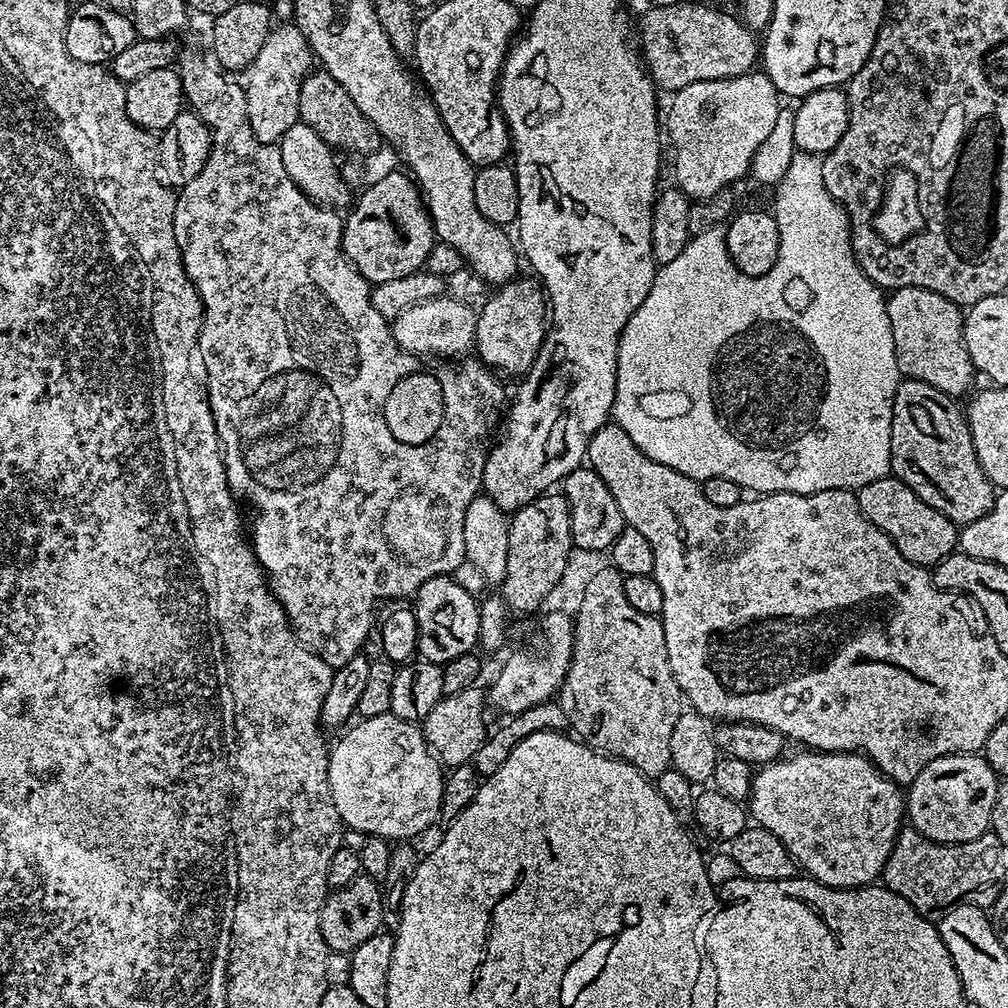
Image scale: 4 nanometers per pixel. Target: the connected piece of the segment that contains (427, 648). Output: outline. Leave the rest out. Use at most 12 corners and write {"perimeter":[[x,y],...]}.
{"perimeter":[[451,575],[417,590],[418,649],[443,666],[473,651],[480,605]]}

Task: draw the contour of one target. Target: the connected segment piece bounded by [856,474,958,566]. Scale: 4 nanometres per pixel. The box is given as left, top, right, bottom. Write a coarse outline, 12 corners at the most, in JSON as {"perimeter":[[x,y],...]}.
{"perimeter":[[893,474],[856,492],[860,512],[921,566],[958,548],[958,528]]}

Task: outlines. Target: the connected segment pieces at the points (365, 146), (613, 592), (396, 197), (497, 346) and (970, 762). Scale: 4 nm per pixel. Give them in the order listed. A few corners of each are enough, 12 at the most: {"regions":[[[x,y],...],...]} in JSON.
{"regions":[[[326,71],[301,84],[299,123],[333,150],[371,154],[376,127]],[[584,584],[568,728],[655,778],[682,693],[660,619]],[[413,177],[367,185],[342,250],[375,286],[421,271],[437,243]],[[513,278],[476,312],[475,355],[523,377],[546,335],[539,279]],[[980,754],[939,756],[906,788],[939,844],[992,826],[1000,780]]]}

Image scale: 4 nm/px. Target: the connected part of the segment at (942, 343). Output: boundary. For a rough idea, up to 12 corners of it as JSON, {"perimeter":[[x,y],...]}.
{"perimeter":[[887,297],[901,377],[960,398],[974,369],[961,305]]}

